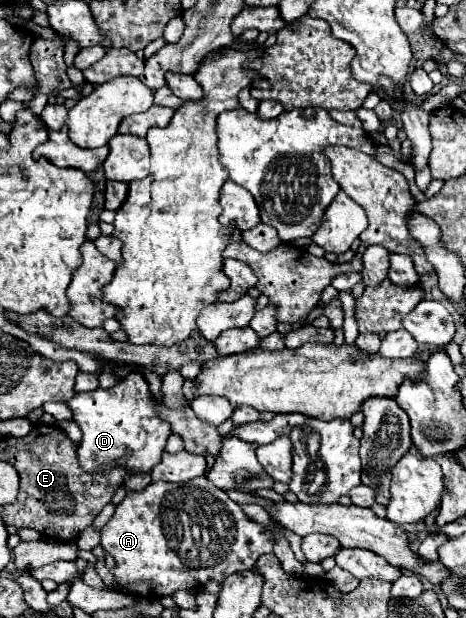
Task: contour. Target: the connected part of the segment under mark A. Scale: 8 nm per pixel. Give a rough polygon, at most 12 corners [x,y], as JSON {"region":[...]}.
{"region":[[205,476],[129,492],[115,592],[223,582],[275,538]]}

